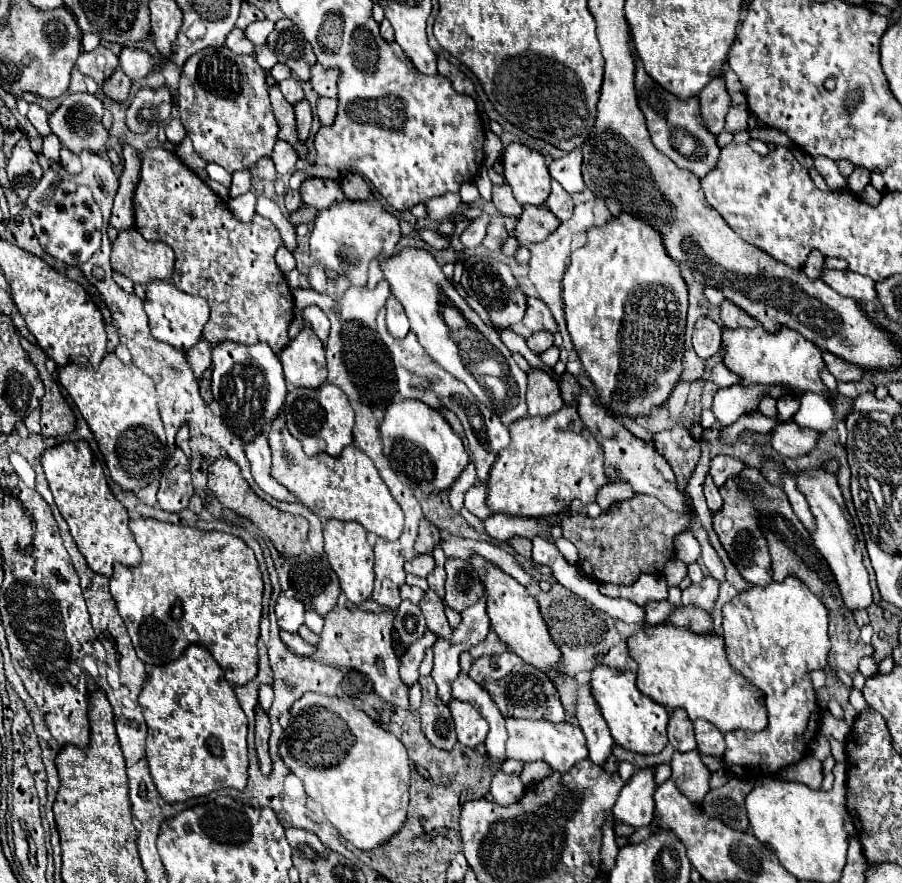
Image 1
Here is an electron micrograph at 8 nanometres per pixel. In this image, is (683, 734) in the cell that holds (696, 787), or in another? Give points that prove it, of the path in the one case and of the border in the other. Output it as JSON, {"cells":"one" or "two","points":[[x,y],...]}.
{"cells":"two","points":[[676,751],[687,753],[697,749]]}

